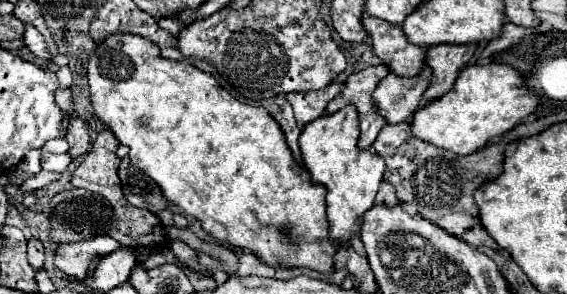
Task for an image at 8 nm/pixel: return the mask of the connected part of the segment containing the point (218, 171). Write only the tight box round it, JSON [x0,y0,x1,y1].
[88,34,340,276]

